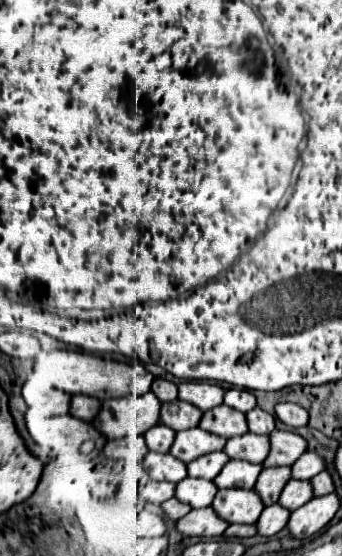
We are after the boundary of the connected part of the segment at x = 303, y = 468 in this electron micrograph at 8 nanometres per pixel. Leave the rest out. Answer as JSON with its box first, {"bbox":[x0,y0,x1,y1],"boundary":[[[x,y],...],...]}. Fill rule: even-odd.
{"bbox":[294,451,326,479],"boundary":[[[308,451],[306,455],[302,455],[302,459],[298,459],[298,463],[294,463],[294,479],[312,479],[314,475],[322,473],[326,469],[324,457],[320,457],[314,451]]]}

